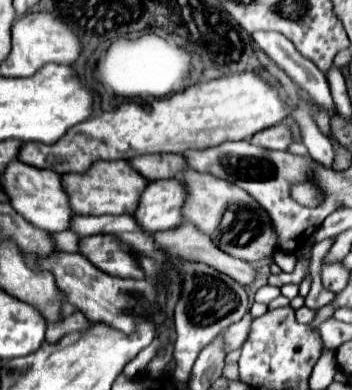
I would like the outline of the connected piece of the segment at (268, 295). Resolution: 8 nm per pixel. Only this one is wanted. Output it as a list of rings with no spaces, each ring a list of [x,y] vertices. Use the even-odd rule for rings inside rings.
[[[266,284],[266,286],[258,288],[258,292],[256,292],[256,302],[262,302],[262,304],[270,304],[270,302],[272,302],[274,298],[278,298],[278,296],[280,296],[280,288]]]

